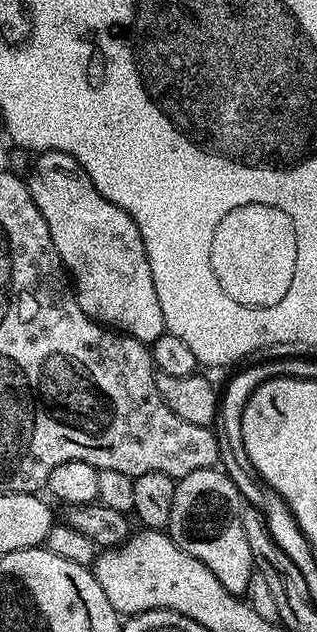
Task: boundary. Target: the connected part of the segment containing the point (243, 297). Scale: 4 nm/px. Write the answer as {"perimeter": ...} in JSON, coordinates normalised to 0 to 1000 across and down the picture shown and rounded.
{"perimeter":[[[785,315],[779,323],[719,332],[691,356],[666,369],[669,388],[659,397],[662,430],[678,437],[707,465],[732,472],[735,481],[804,492],[849,492],[855,486],[890,481],[912,467],[934,440],[934,358],[921,345],[883,332],[883,326],[836,324]]]}

